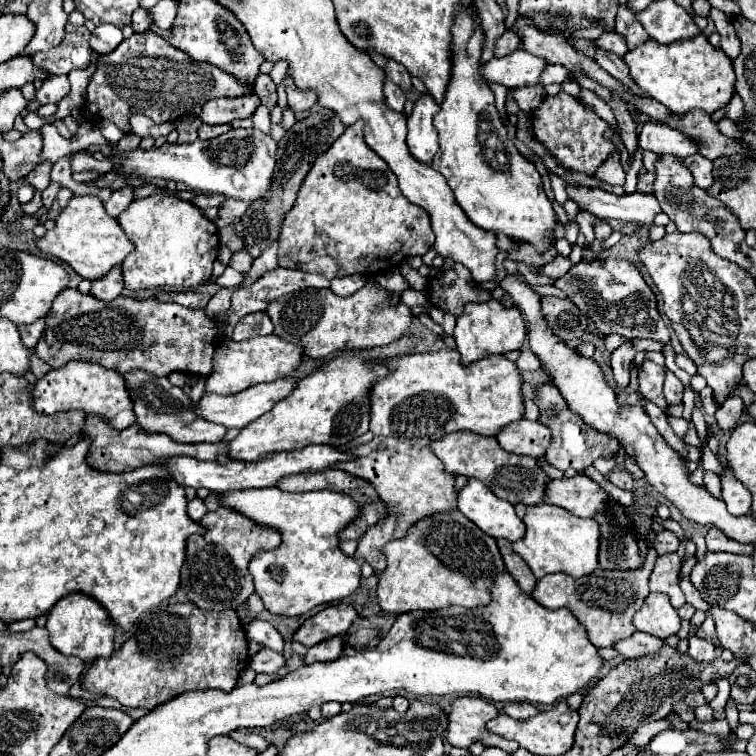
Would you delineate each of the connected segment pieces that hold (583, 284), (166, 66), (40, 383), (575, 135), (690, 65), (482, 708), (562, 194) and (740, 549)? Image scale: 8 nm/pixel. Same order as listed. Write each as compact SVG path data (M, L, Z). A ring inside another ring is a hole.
M624 259L590 261L590 263L580 261L566 275L556 279L554 287L564 291L580 307L580 311L588 313L594 319L600 333L604 335L618 333L628 339L644 337L660 341L664 345L670 341L668 327L656 309L656 295L646 285L636 265Z
M144 31L124 39L112 53L98 57L96 71L88 83L85 108L92 121L110 119L128 133L128 117L134 113L146 115L154 123L172 123L182 115L200 115L204 103L214 97L240 97L250 91L250 87L240 85L218 67L194 61L168 45L160 35Z
M70 361L60 369L50 369L44 377L40 377L34 383L32 399L34 399L34 409L38 413L54 415L58 411L76 409L76 411L104 417L114 429L126 429L136 419L132 413L132 403L124 387L122 375L118 371L104 369L102 365L90 363L90 361Z
M568 93L546 97L532 117L536 139L558 159L558 163L570 171L580 171L586 175L594 175L594 171L616 151L612 141L604 137L608 127L610 125L602 121L592 109L586 109L576 97Z
M700 33L696 39L674 41L672 45L660 45L652 39L638 45L624 55L626 65L630 67L632 79L640 89L648 91L650 97L666 105L672 113L688 113L692 109L702 109L712 115L716 109L728 105L734 95L734 67L732 59L718 47L712 47L708 39Z
M472 695L458 697L450 705L448 713L448 729L446 729L448 743L452 747L468 749L472 743L480 741L486 747L500 747L506 753L514 753L518 749L516 741L496 737L486 729L486 721L490 721L496 715L498 711L490 701Z
M550 173L550 181L552 181L554 199L556 199L560 205L564 205L564 201L568 199L568 197L566 197L566 181L564 181L562 177L558 177L558 175L552 175L552 173Z
M720 529L708 531L706 545L710 551L728 551L728 553L740 553L740 555L752 555L752 551L754 551L754 545L740 545L738 541L724 537L724 533L720 533Z

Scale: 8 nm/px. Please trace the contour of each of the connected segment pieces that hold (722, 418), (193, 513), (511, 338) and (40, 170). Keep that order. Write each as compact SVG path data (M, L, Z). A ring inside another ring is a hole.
M728 397L724 401L724 405L716 411L714 419L716 419L716 425L720 427L720 431L728 431L728 429L734 429L740 415L744 411L744 403L740 397Z
M192 499L190 503L188 503L188 509L186 509L186 513L188 513L188 517L192 519L192 521L200 521L202 517L204 517L204 513L206 513L206 505L204 505L204 501L202 499Z
M490 299L486 303L468 303L462 315L456 317L454 339L462 355L462 363L468 365L470 361L478 361L488 355L502 355L508 351L522 349L526 341L526 325L524 325L522 313L516 307L508 309L500 305L496 299Z
M45 161L44 163L40 164L32 173L29 173L24 180L25 182L32 185L35 189L39 189L39 191L43 191L49 185L51 181L50 178L50 171L52 165Z

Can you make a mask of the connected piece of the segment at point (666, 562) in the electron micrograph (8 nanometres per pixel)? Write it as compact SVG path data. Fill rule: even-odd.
M676 553L658 555L656 565L650 575L650 591L662 591L670 597L670 603L674 609L680 609L686 599L678 585L678 571L682 567L682 559Z

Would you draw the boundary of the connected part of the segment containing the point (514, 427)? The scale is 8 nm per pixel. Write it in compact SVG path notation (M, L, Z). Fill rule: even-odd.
M520 419L506 425L506 429L500 429L500 433L496 433L496 441L508 453L544 457L546 447L550 445L550 431L538 421Z

